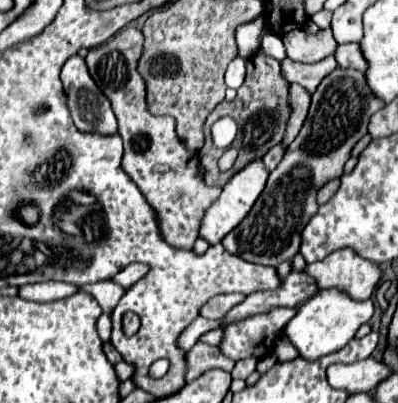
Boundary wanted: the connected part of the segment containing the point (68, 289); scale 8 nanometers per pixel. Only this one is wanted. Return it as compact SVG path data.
M41 281L41 283L31 283L31 285L19 287L19 297L27 299L27 301L47 303L47 301L57 301L57 299L69 297L69 295L73 295L77 291L79 291L79 287L71 285L71 283L63 283L63 281Z

